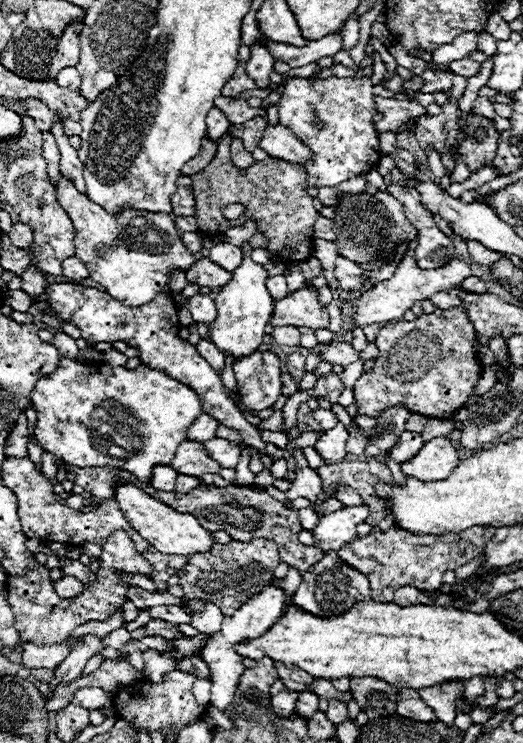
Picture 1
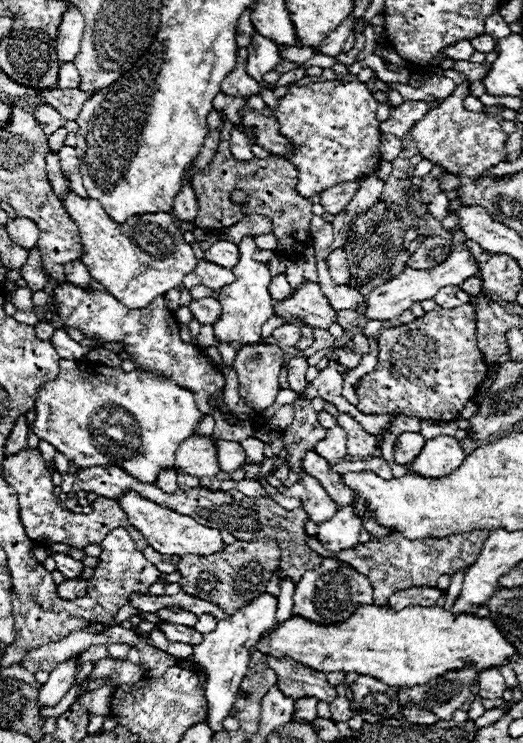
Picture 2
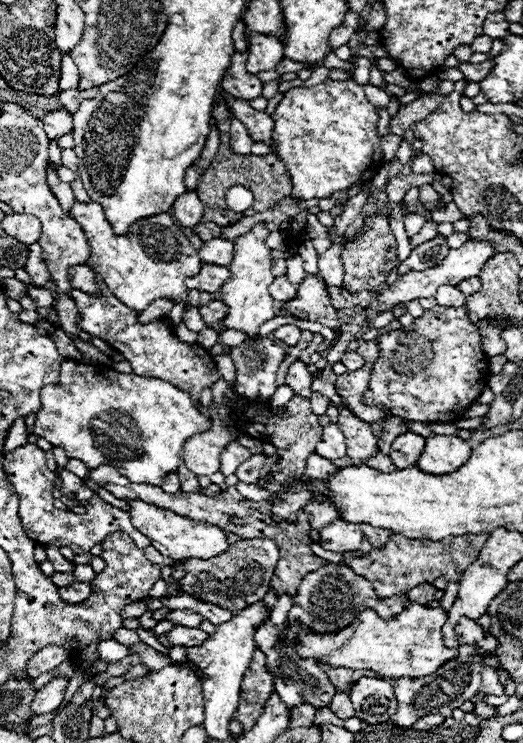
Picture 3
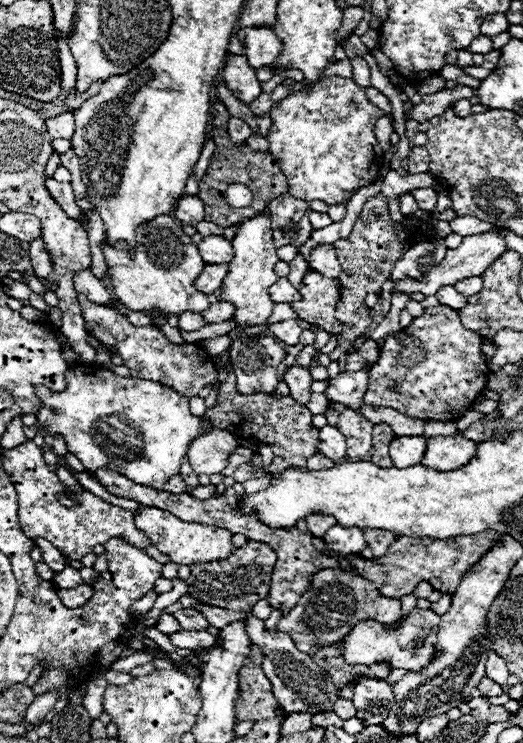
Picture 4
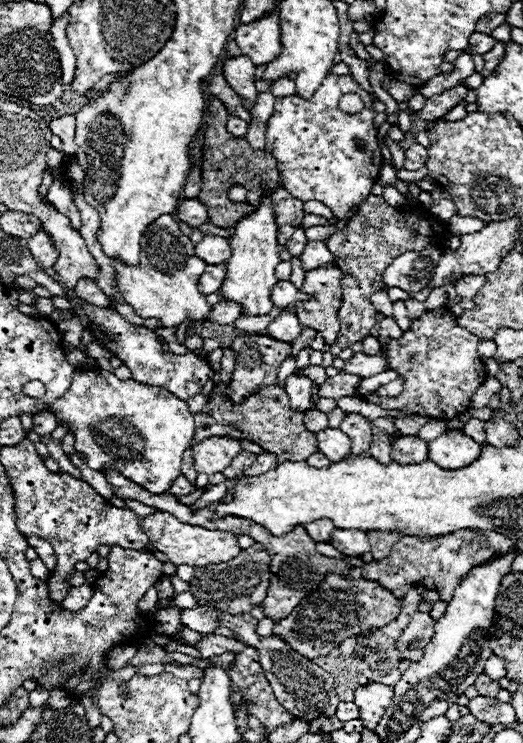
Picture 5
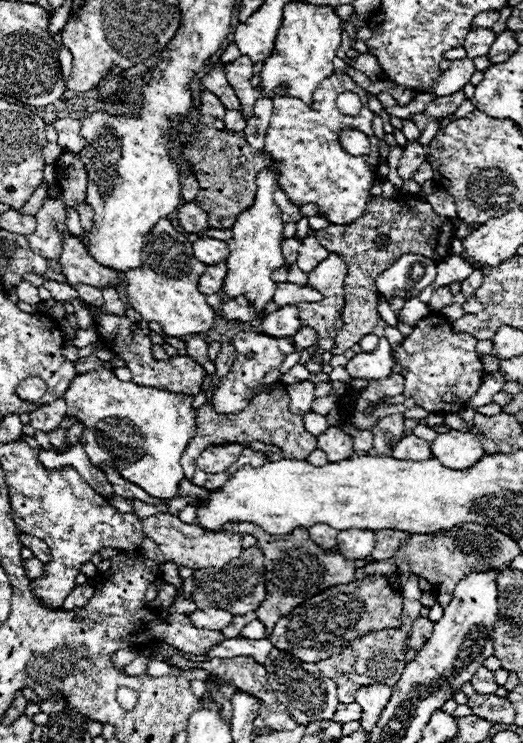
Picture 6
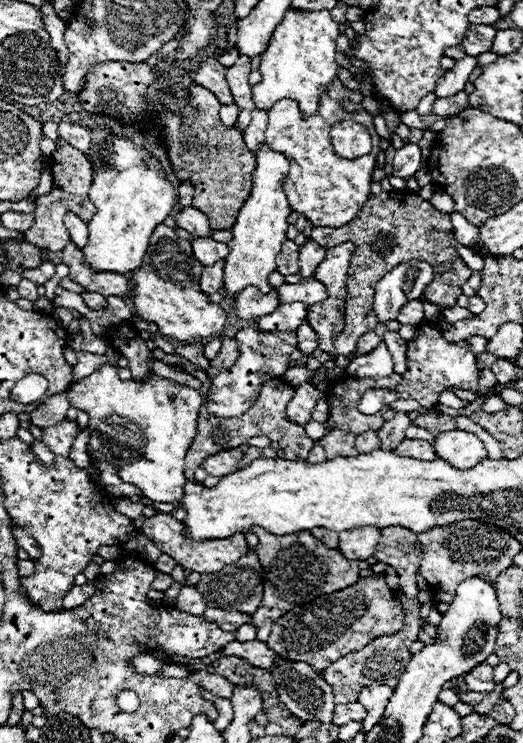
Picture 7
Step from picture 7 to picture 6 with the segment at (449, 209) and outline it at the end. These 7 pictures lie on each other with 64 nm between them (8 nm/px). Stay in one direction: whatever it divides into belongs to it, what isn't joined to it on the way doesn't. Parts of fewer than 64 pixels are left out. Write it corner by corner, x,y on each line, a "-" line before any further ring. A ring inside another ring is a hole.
434,192
426,196
432,210
442,218
456,218
456,204
448,192

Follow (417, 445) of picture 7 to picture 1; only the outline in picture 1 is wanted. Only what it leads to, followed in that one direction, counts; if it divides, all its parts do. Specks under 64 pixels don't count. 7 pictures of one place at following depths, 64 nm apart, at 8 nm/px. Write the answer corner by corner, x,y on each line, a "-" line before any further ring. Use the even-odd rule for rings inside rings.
404,432
400,438
398,438
398,444
390,450
390,458
398,464
414,458
416,452
420,452
420,448
424,446
424,440
418,432

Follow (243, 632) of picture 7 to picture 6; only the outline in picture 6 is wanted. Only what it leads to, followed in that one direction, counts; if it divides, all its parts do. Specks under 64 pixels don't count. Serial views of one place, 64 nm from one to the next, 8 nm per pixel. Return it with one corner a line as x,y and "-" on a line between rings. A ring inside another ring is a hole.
252,620
244,628
244,636
250,640
262,640
262,638
266,638
266,626
260,620

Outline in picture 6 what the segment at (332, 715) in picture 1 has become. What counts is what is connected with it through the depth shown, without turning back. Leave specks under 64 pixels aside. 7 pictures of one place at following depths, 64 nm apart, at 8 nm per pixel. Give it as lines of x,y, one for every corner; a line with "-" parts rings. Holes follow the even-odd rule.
356,702
350,704
339,703
334,714
333,720
340,722
340,724
346,724
346,722
352,720
360,720
362,717
362,708

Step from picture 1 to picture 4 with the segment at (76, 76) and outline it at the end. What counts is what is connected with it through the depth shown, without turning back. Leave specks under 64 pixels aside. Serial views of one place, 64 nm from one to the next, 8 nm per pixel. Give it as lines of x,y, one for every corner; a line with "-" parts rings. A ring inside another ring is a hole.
58,42
58,52
60,52
60,66
62,66
62,90
74,90
76,86
76,62
72,58
72,52
66,42

